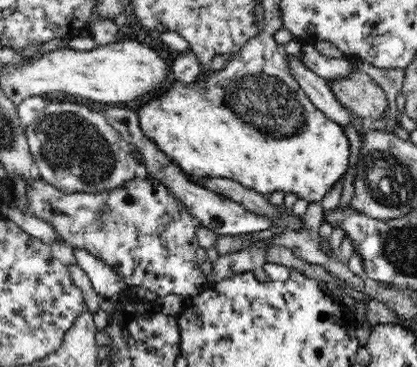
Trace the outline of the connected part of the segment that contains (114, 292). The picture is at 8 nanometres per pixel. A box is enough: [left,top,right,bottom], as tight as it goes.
[74,248,126,300]

